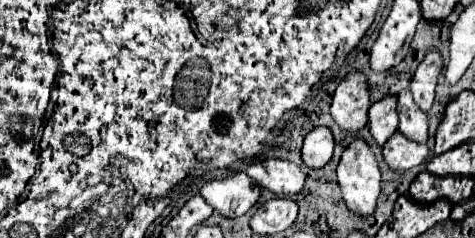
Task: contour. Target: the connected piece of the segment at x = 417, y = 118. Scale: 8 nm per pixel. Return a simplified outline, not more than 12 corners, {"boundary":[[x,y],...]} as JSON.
{"boundary":[[410,90],[398,94],[400,132],[428,142],[428,114],[414,106]]}

